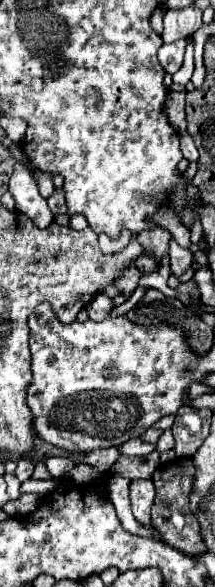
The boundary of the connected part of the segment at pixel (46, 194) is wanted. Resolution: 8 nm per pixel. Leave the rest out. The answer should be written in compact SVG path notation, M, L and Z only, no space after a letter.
M35 169L33 171L33 175L37 180L38 188L41 195L45 199L49 198L55 189L52 179L46 173L43 173L38 169Z

